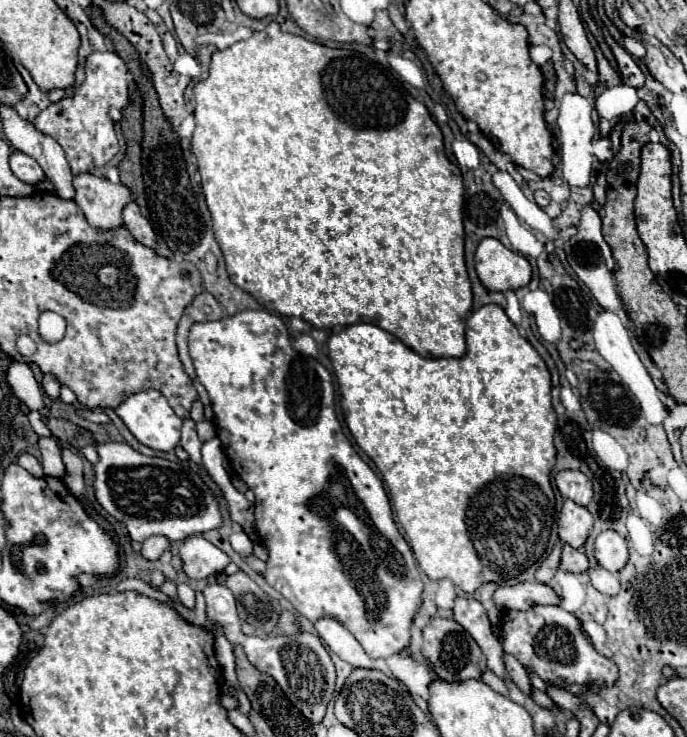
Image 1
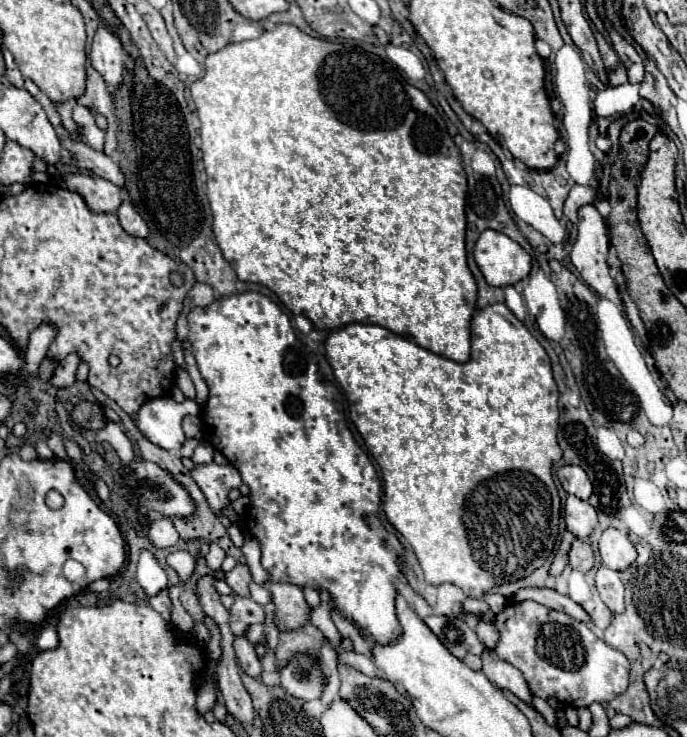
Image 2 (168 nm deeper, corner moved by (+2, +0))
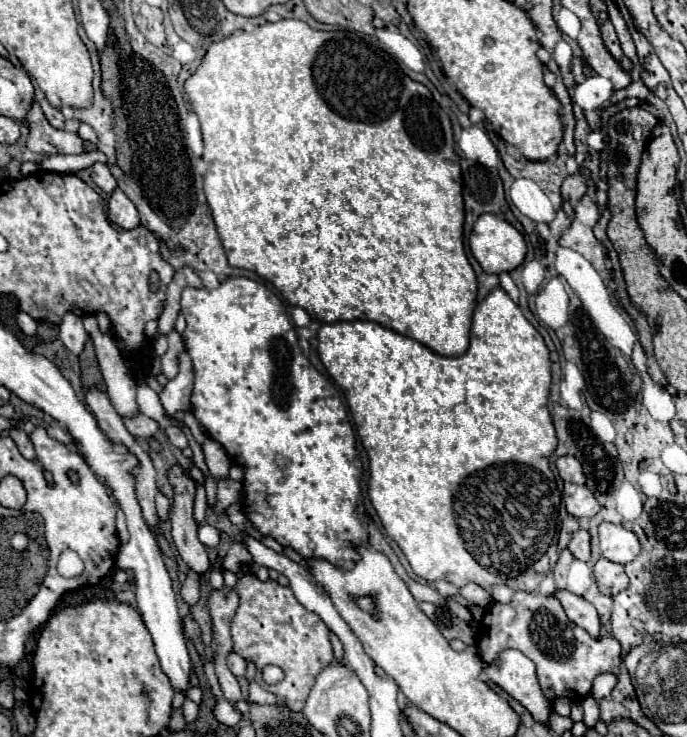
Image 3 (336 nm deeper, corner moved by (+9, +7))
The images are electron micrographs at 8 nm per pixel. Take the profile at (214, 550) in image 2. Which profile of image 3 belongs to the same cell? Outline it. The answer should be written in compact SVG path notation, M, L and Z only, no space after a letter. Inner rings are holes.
M202 524L202 526L198 528L198 538L200 538L200 542L202 542L206 548L216 548L216 546L220 544L220 534L218 534L218 530L212 528L212 526L208 526L208 524Z

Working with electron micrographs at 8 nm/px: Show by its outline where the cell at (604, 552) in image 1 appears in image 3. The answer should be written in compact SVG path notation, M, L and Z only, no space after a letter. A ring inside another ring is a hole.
M602 522L598 526L598 534L600 534L602 556L616 562L616 564L628 564L640 552L640 542L634 536L634 532L626 530L620 524Z

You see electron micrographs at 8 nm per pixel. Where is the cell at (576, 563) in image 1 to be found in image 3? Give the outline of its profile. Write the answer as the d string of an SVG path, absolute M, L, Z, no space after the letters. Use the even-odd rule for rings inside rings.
M576 530L572 534L568 550L574 554L574 558L588 562L590 560L590 534L586 530Z

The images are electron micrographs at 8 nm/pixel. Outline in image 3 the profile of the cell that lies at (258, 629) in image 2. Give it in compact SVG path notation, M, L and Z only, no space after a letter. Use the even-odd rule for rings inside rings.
M248 574L238 580L236 592L240 594L240 606L232 620L234 652L256 664L256 682L264 690L284 698L286 702L306 700L316 682L316 676L334 662L330 630L314 612L308 612L294 598L288 586L280 586L274 580L260 582L256 576ZM266 664L282 668L284 680L268 686L262 678L262 668Z

